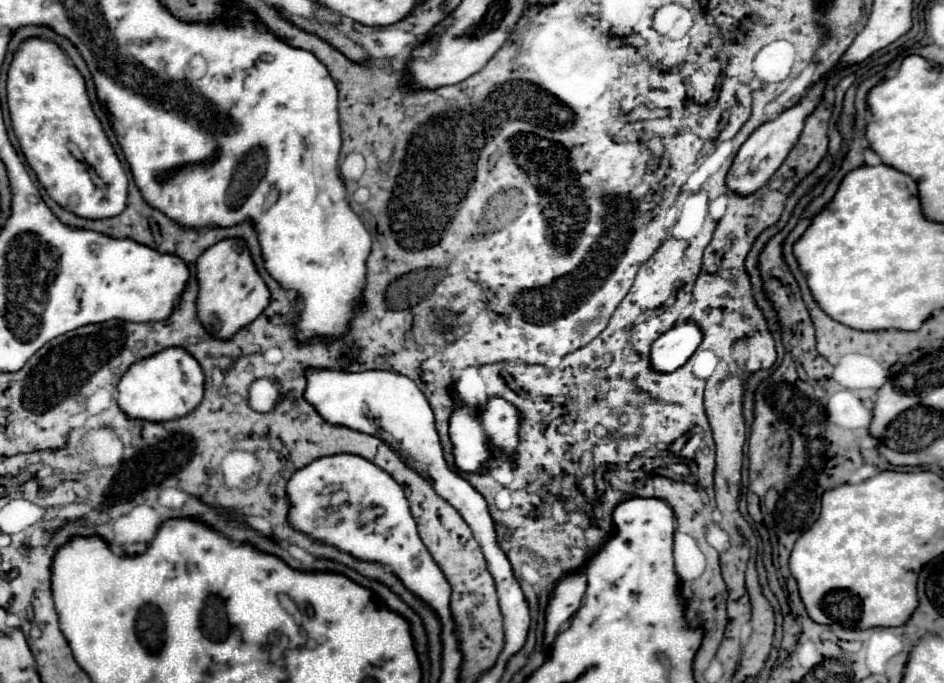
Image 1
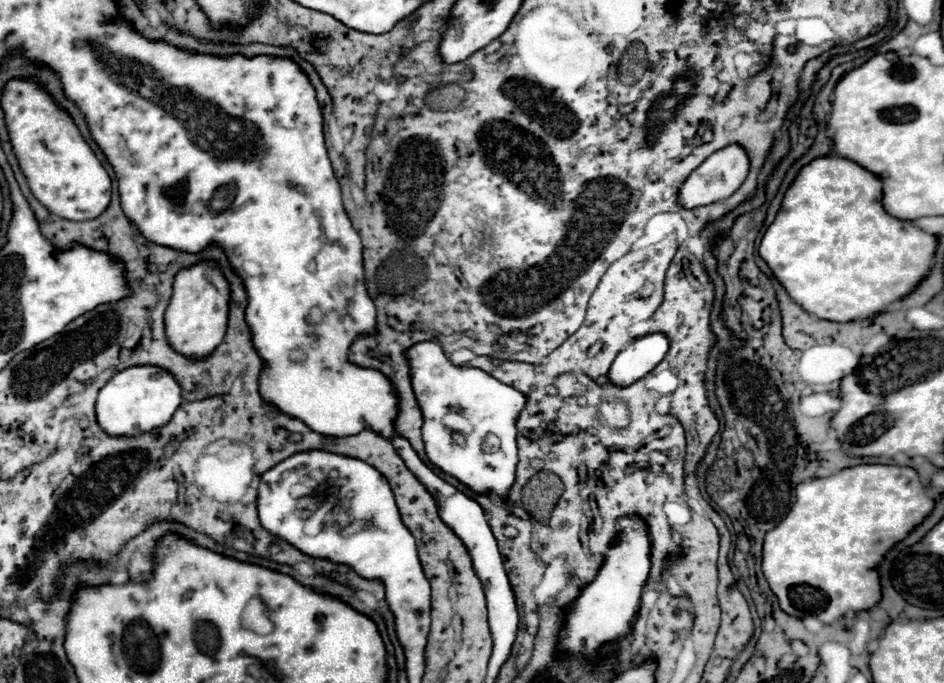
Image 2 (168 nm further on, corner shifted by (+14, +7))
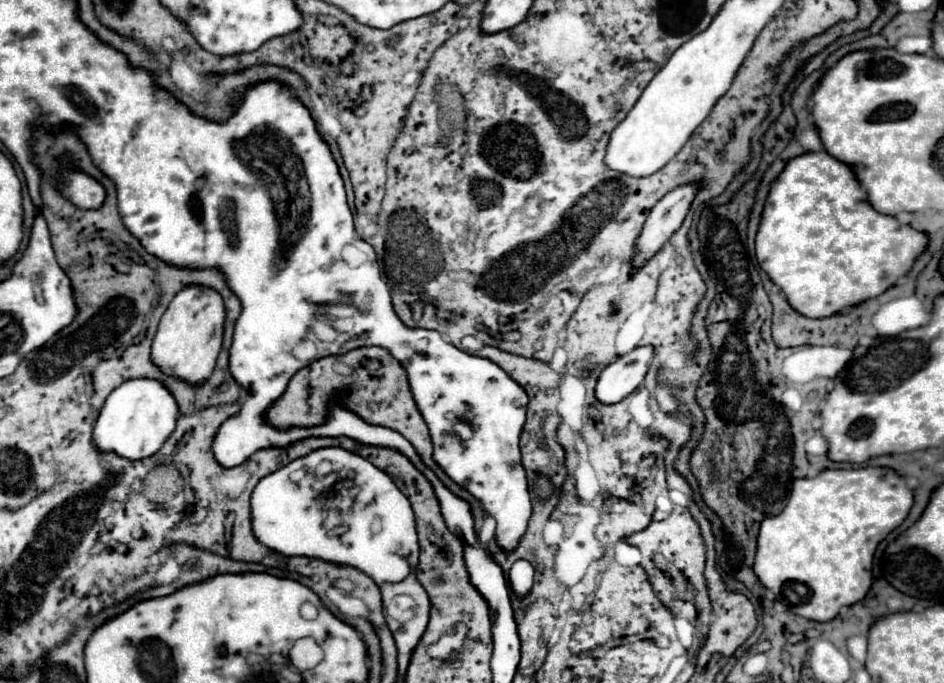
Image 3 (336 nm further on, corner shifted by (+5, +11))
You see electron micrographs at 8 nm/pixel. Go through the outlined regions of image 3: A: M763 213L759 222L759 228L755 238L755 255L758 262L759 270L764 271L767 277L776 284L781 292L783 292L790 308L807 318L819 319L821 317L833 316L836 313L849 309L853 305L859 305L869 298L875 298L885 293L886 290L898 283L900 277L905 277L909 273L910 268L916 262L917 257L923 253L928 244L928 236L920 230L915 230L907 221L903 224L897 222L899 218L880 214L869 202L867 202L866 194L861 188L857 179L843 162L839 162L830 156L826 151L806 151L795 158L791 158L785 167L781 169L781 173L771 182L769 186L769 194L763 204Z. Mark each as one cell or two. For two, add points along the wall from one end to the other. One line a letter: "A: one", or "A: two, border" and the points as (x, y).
A: one

